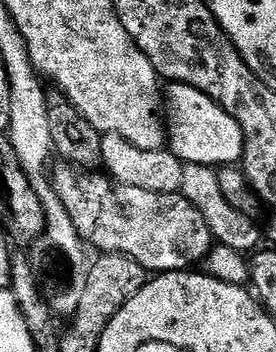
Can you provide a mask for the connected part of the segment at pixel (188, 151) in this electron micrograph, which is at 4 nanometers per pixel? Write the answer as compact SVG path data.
M171 83L163 91L162 109L166 115L166 146L179 162L228 168L243 159L244 129L206 92L190 84Z

